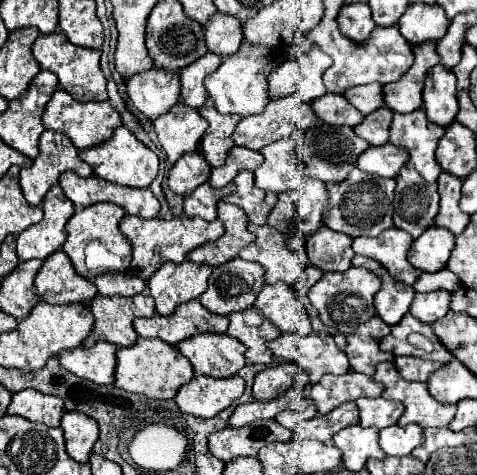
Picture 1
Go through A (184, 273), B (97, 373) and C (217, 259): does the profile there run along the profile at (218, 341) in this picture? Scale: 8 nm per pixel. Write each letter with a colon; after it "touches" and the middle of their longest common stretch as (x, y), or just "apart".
A: apart
B: apart
C: apart

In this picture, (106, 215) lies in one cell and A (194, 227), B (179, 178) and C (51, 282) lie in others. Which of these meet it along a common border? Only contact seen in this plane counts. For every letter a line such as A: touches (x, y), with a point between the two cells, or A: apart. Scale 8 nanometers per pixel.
A: touches (125, 239)
B: apart
C: touches (73, 266)

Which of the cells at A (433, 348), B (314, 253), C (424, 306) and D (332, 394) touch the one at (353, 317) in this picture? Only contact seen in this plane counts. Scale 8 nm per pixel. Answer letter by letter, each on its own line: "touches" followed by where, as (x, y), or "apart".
A: apart
B: touches (337, 271)
C: apart
D: apart

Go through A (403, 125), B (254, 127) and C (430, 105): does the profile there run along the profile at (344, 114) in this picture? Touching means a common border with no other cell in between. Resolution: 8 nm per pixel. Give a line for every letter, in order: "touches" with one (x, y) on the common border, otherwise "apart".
A: apart
B: touches (315, 113)
C: apart

